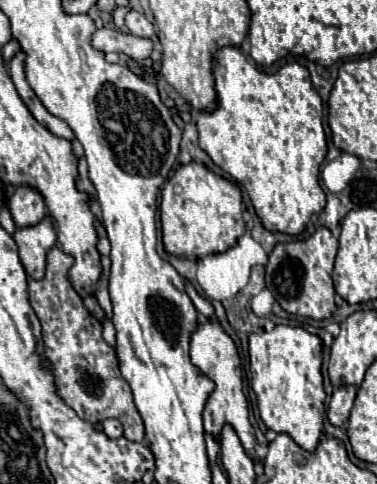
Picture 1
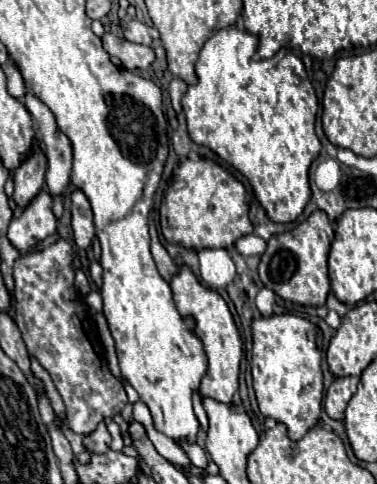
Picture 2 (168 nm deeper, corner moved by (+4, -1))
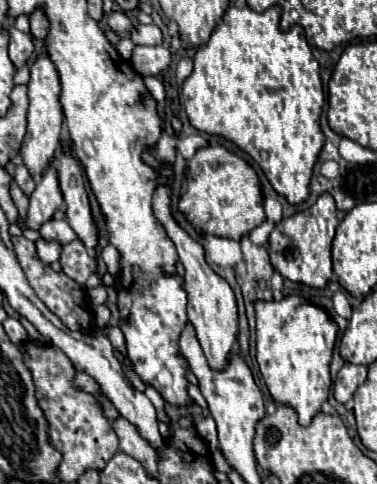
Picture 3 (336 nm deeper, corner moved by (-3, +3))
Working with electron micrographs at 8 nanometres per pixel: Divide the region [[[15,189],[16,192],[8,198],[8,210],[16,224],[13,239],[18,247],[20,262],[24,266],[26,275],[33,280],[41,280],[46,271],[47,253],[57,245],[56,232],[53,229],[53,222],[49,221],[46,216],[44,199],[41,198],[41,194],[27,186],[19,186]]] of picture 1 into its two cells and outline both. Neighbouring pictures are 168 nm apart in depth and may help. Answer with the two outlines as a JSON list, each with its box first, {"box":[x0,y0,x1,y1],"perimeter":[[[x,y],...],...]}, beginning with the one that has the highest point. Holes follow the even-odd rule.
[{"box":[8,186,46,228],"perimeter":[[[19,186],[8,198],[8,210],[16,228],[36,226],[46,218],[44,199],[33,188]]]},{"box":[13,217,57,280],"perimeter":[[[46,217],[36,226],[16,228],[13,235],[26,275],[33,280],[41,280],[46,271],[47,253],[57,245],[53,222]]]}]

